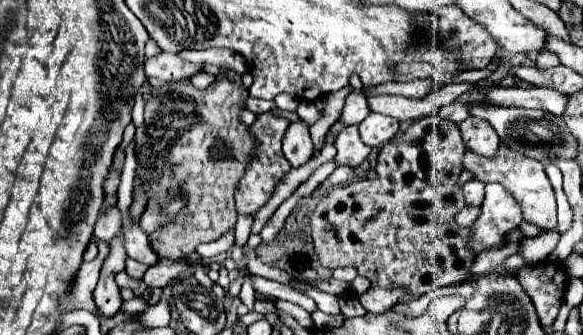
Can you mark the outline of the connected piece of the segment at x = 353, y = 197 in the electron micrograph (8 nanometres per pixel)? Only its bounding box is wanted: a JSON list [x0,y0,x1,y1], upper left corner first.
[311,115,475,297]

